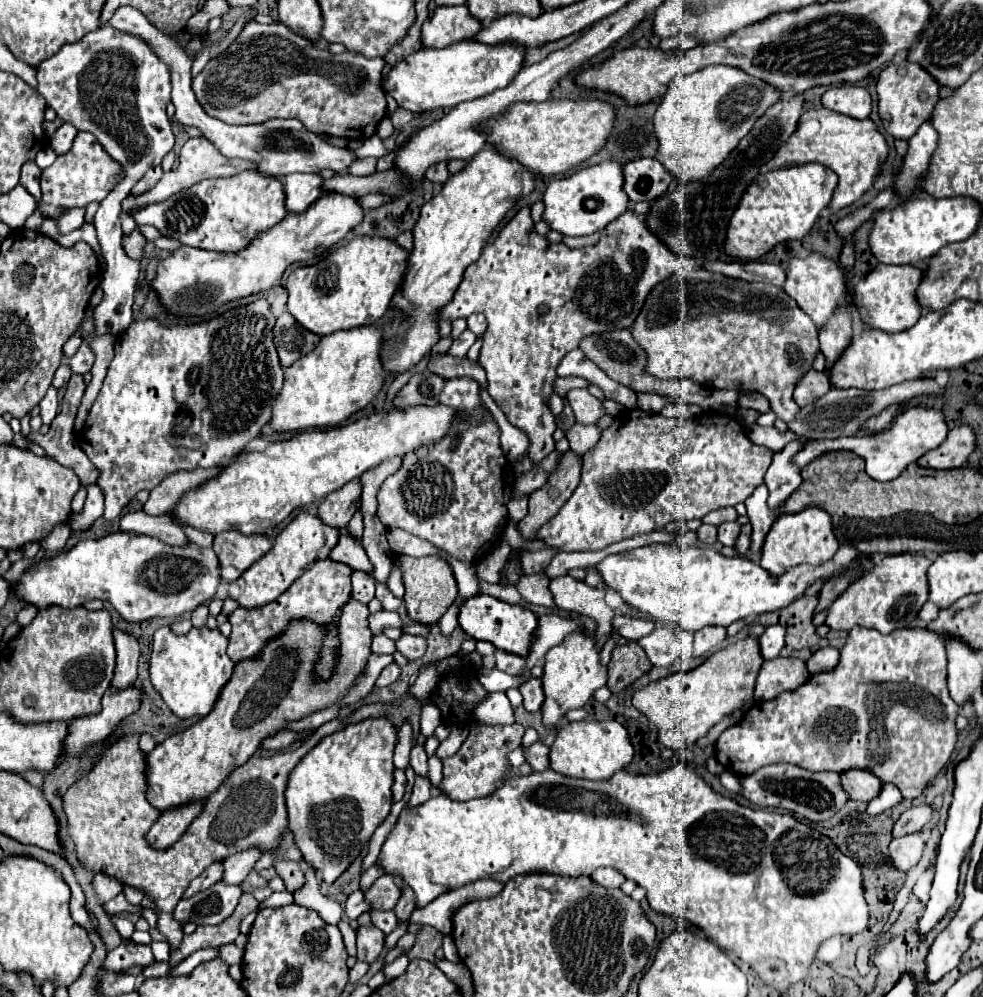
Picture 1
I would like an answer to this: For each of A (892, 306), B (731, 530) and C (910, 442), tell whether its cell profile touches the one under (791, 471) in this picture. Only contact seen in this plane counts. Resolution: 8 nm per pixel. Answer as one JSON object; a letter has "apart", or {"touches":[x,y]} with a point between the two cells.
{"A":"apart","B":"apart","C":{"touches":[793,456]}}

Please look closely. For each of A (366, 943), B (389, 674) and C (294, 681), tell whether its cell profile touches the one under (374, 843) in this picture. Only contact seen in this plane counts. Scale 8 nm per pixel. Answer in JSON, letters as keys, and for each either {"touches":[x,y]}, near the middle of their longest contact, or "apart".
{"A":"apart","B":"apart","C":"apart"}

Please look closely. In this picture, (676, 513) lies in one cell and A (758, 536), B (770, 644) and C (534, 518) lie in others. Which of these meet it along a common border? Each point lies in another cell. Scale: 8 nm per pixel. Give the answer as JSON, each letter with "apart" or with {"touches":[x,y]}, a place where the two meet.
{"A":{"touches":[753,491]},"B":"apart","C":{"touches":[566,501]}}

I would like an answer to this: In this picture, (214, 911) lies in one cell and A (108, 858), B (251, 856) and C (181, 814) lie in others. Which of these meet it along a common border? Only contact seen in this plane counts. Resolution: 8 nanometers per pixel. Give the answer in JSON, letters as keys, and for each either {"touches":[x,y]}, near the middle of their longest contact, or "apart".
{"A":{"touches":[173,912]},"B":{"touches":[229,882]},"C":"apart"}

